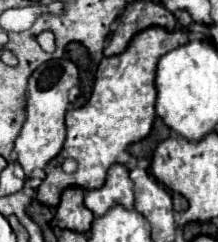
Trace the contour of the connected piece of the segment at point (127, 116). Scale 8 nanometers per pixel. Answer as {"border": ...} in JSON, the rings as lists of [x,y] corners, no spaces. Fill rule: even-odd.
{"border":[[[154,26],[150,30],[142,30],[142,34],[136,34],[134,42],[130,42],[130,46],[122,54],[114,58],[104,58],[98,64],[96,82],[90,100],[82,108],[66,112],[66,130],[68,130],[66,142],[62,152],[46,166],[46,178],[38,188],[40,204],[50,208],[58,206],[62,192],[70,186],[80,186],[84,190],[102,188],[106,180],[106,172],[112,164],[122,164],[128,170],[136,166],[136,158],[132,158],[126,152],[126,148],[146,138],[152,130],[152,122],[156,116],[154,114],[156,62],[166,52],[186,42],[188,42],[188,32],[184,30],[166,32]],[[66,158],[76,160],[78,164],[76,172],[66,174],[62,170],[62,162]]]}

